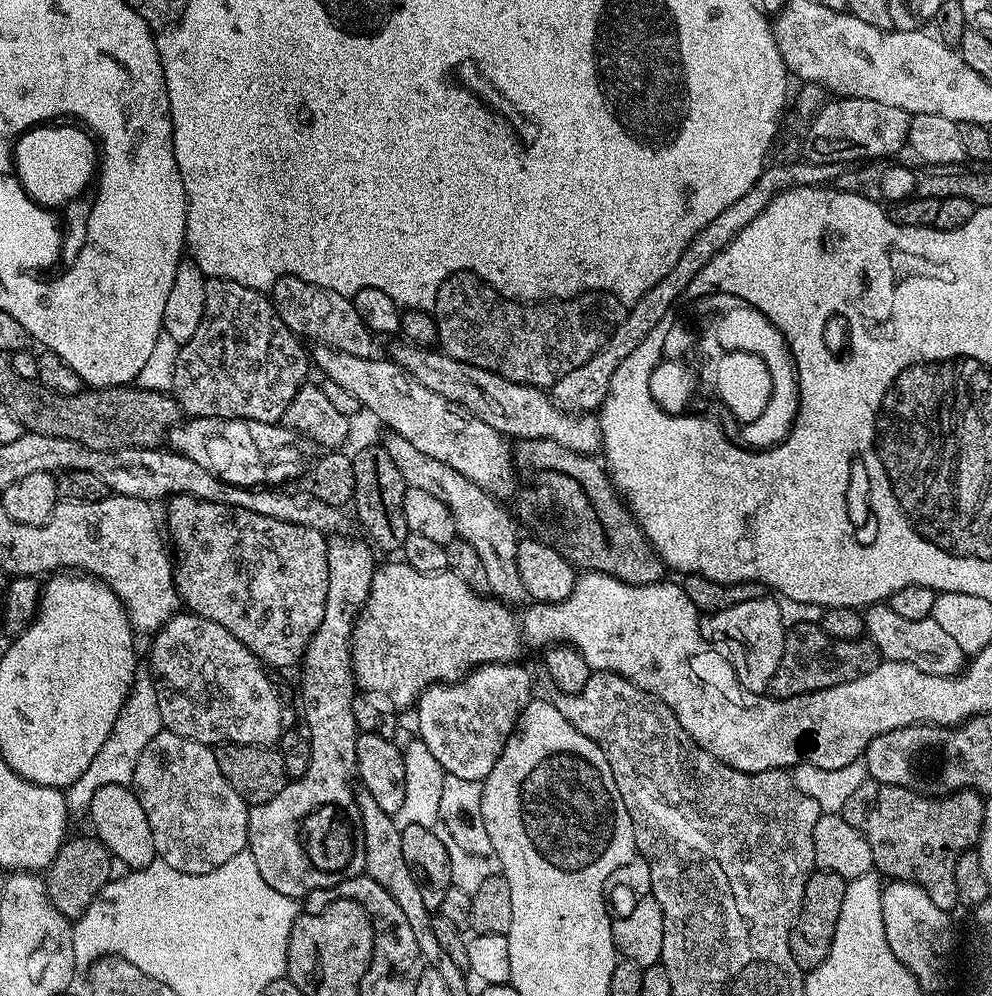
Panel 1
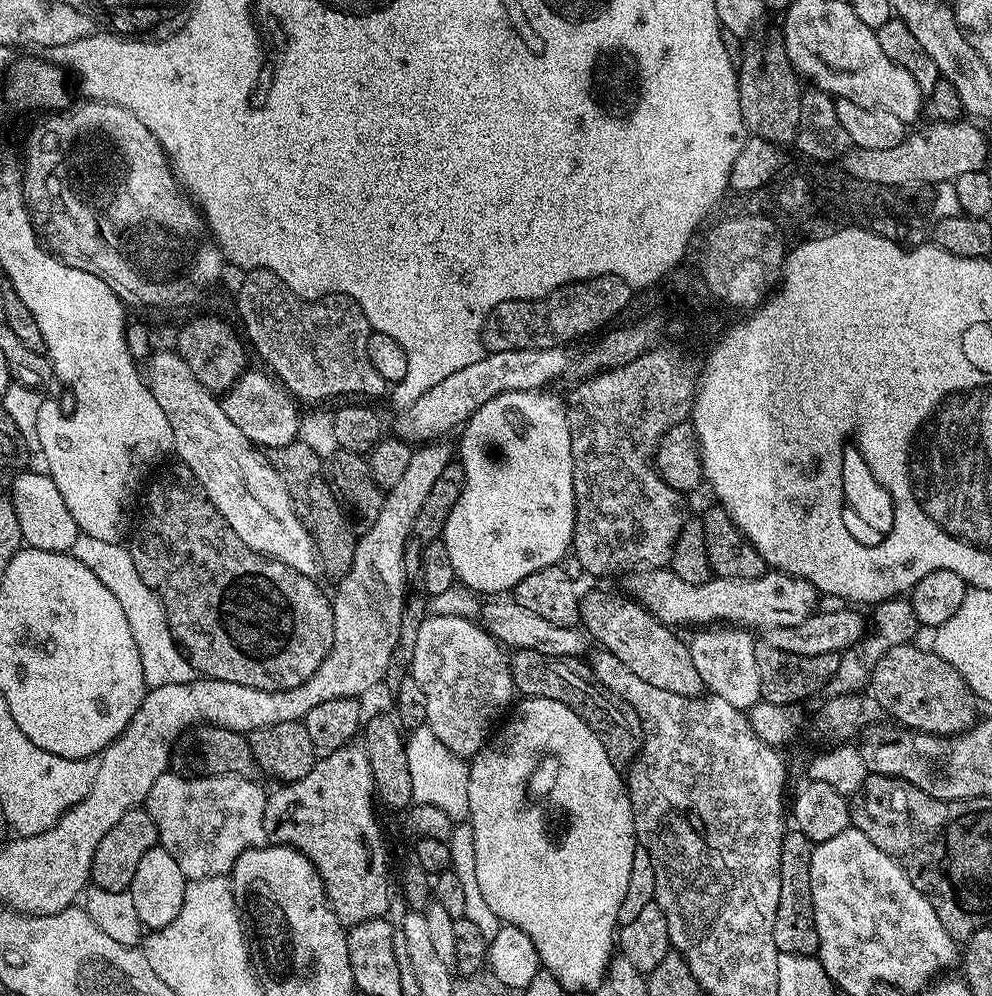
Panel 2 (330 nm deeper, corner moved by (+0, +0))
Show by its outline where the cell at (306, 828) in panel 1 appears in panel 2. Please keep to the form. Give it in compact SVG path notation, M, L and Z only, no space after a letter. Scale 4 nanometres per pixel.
M363 743L344 744L338 750L321 755L306 778L277 788L280 789L268 796L264 815L269 841L296 848L316 867L316 873L324 883L324 893L328 896L328 907L340 919L341 924L351 926L358 922L381 919L390 908L388 848L384 845L384 836L376 821L374 774L370 770L370 758Z

